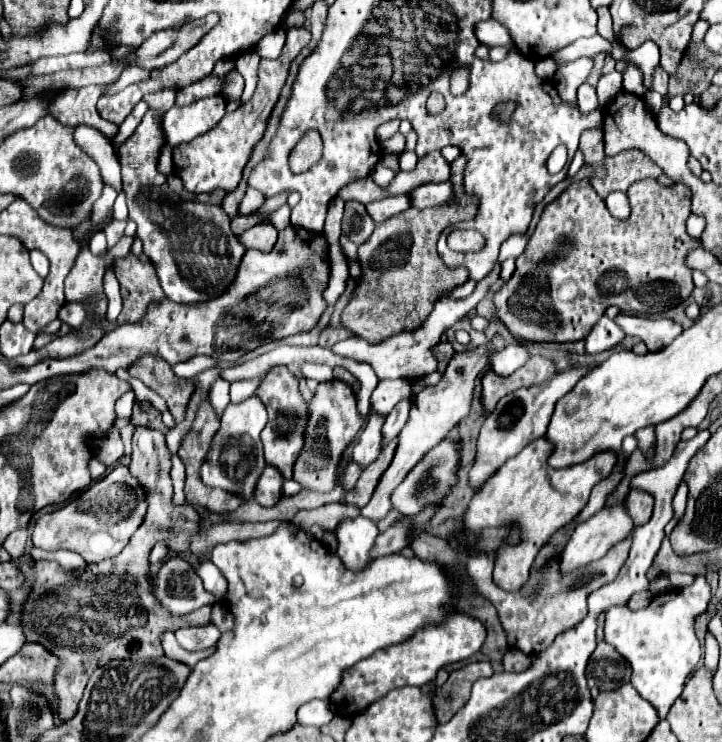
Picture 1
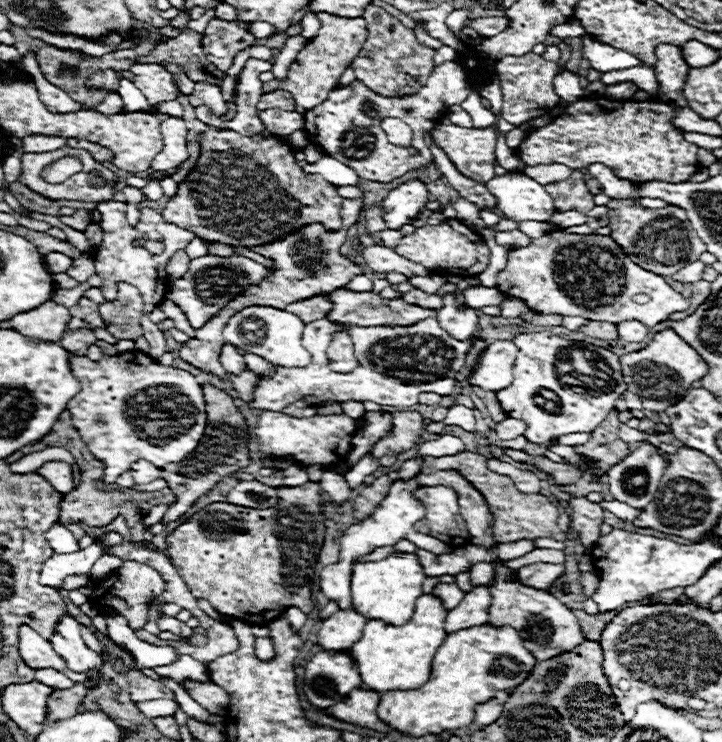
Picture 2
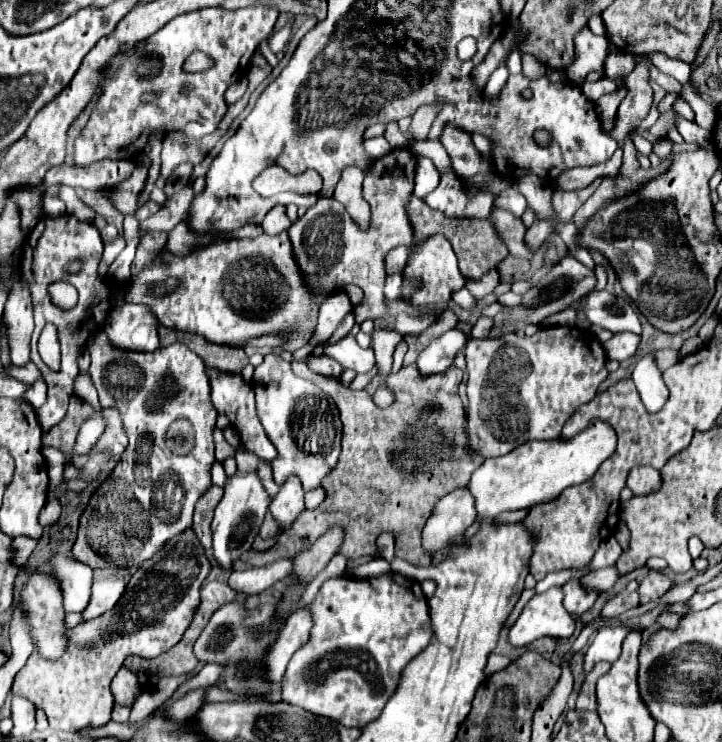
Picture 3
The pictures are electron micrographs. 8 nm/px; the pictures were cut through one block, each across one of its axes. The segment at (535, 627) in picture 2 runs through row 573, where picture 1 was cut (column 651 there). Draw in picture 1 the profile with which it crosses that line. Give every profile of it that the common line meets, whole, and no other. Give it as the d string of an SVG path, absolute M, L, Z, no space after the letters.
M630 490L626 500L624 500L624 508L628 512L628 516L632 518L632 522L636 526L642 526L650 520L652 516L652 508L654 508L654 500L650 494L646 492L638 492L638 490Z

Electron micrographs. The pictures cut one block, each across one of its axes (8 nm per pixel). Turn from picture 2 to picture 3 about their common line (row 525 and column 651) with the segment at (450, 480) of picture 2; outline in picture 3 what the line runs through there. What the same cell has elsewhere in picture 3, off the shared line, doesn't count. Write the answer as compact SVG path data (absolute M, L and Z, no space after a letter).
M634 466L626 486L634 494L652 494L662 488L662 474L652 466Z

